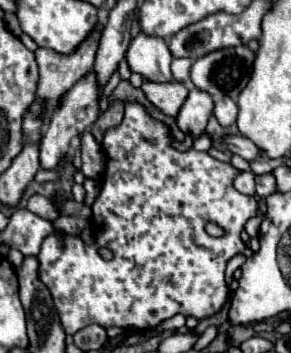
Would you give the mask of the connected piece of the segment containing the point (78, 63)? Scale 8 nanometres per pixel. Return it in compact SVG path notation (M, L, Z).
M103 21L97 25L97 29L81 43L81 49L77 49L77 53L71 53L69 57L61 57L59 53L53 53L51 49L37 49L35 51L35 59L37 59L37 65L39 65L39 85L37 85L37 101L45 107L43 111L43 119L49 121L51 119L51 113L53 109L57 109L61 105L61 99L63 95L77 83L81 81L83 77L87 77L91 71L93 71L93 57L95 57L95 51L97 51L97 41L101 37L101 29L103 29Z

